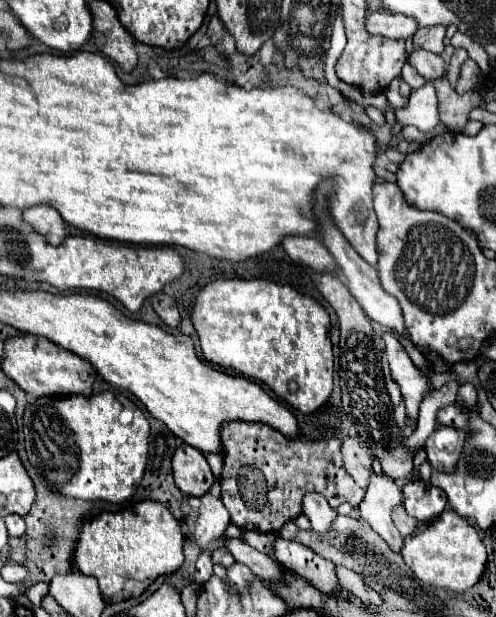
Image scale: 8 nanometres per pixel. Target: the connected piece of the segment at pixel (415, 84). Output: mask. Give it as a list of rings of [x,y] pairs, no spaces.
[[[406,60],[401,73],[402,79],[411,87],[412,90],[416,90],[426,84],[422,76],[420,76],[417,71],[410,65],[408,60]]]

